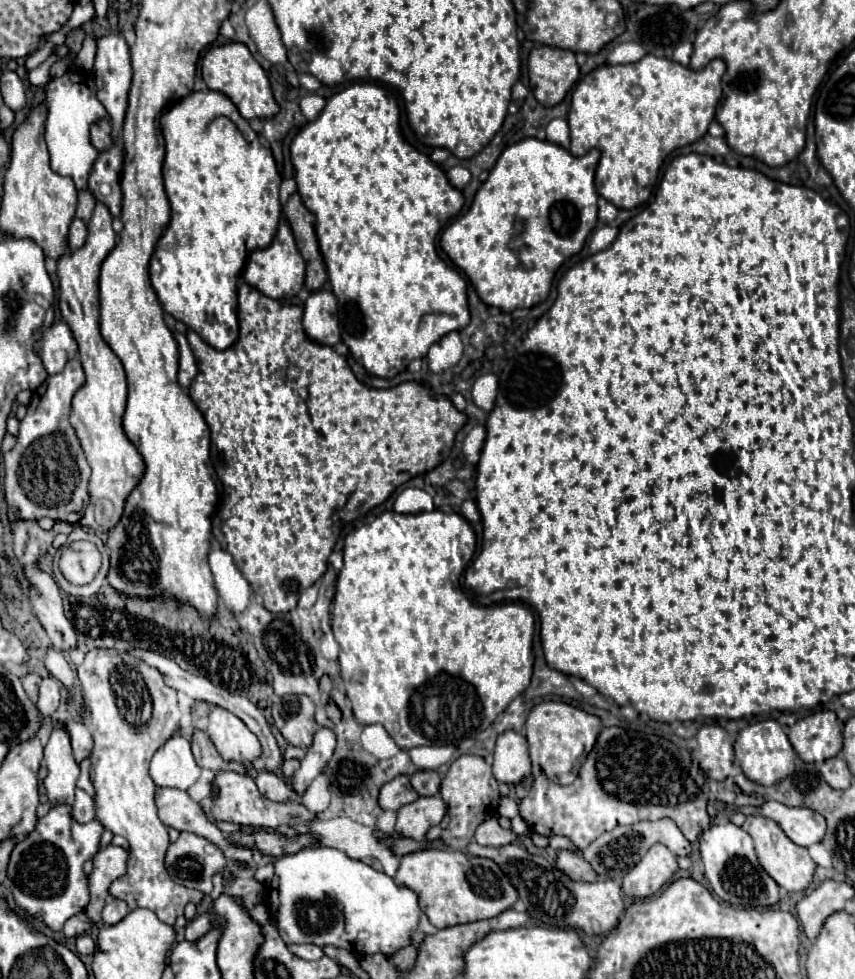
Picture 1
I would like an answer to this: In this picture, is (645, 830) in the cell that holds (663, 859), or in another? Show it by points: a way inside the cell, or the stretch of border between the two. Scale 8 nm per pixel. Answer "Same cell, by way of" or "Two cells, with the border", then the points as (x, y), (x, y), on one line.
Two cells, with the border (621, 884), (624, 875), (631, 871), (650, 850), (650, 847), (656, 843), (662, 843), (662, 845), (665, 845), (678, 857)

